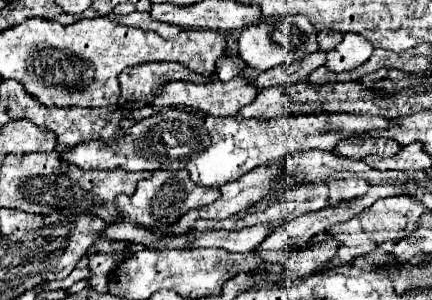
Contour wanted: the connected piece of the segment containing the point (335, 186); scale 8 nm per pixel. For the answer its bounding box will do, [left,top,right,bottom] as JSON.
[326,177,370,207]

